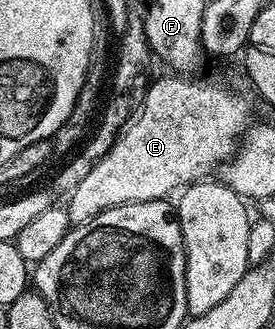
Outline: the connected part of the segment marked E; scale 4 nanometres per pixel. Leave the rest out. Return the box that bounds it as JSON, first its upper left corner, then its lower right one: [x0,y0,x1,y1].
[64,75,252,226]

